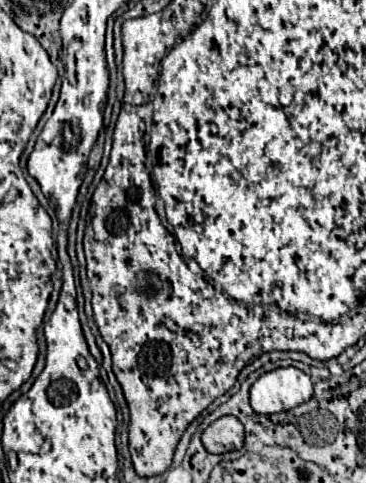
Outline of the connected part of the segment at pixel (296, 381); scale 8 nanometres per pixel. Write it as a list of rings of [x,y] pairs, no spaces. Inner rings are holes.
[[[279,367],[263,373],[251,387],[251,407],[255,413],[279,413],[301,405],[313,395],[311,377],[295,367]]]

